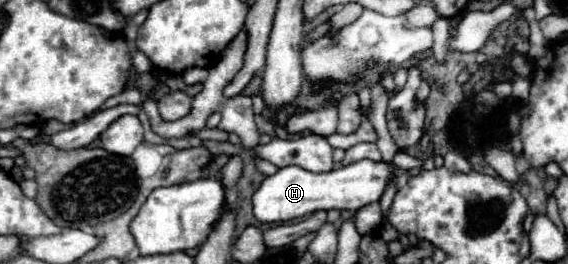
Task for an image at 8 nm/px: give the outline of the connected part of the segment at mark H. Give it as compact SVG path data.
M361 160L349 166L341 166L325 174L315 174L299 166L285 166L279 168L275 174L263 178L259 188L253 192L251 196L253 216L263 224L275 224L275 222L295 220L317 210L335 208L335 210L357 212L359 208L371 202L379 202L389 176L393 176L391 164L371 162L371 160Z

